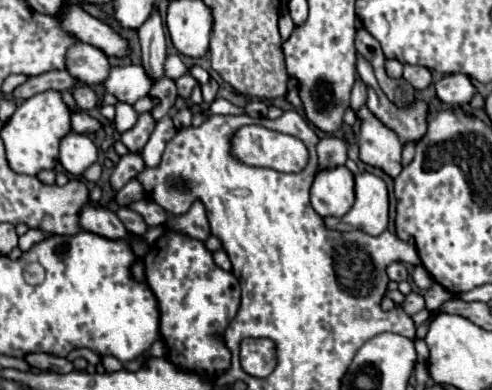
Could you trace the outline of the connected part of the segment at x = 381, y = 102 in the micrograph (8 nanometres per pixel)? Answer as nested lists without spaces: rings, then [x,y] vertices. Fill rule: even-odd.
[[[358,57],[358,67],[356,67],[360,79],[366,83],[368,87],[368,99],[366,99],[366,107],[388,127],[392,129],[400,143],[418,143],[418,139],[422,139],[428,131],[428,123],[426,123],[426,115],[428,115],[428,103],[426,101],[414,101],[410,105],[396,107],[386,95],[384,91],[378,87],[378,81],[374,77],[374,69],[370,67],[370,63],[362,57]]]

